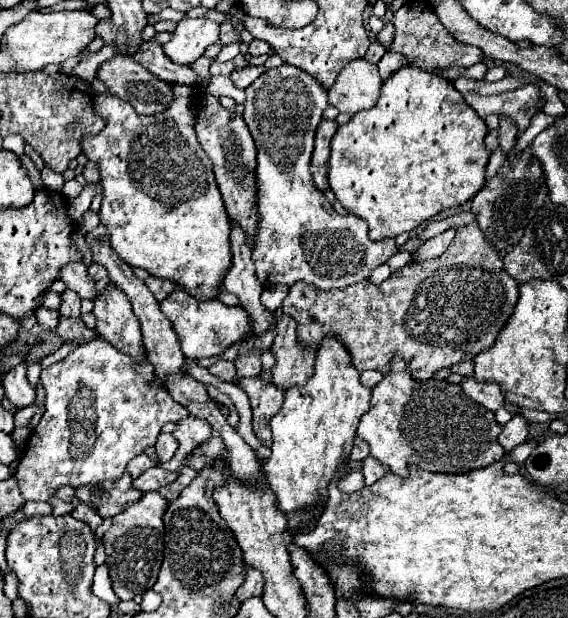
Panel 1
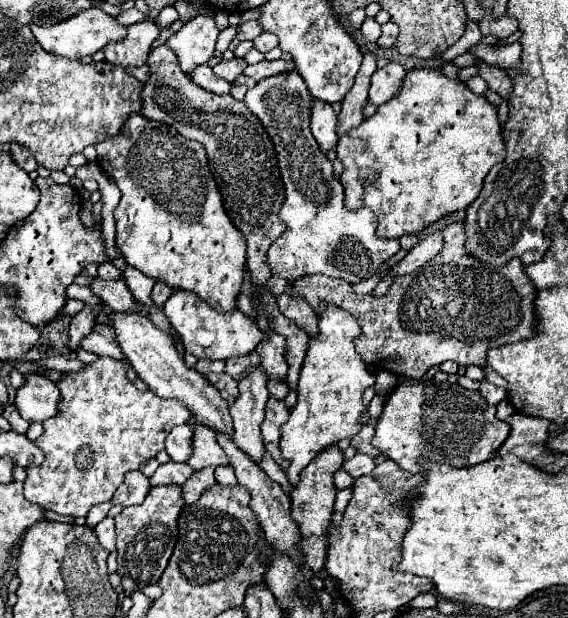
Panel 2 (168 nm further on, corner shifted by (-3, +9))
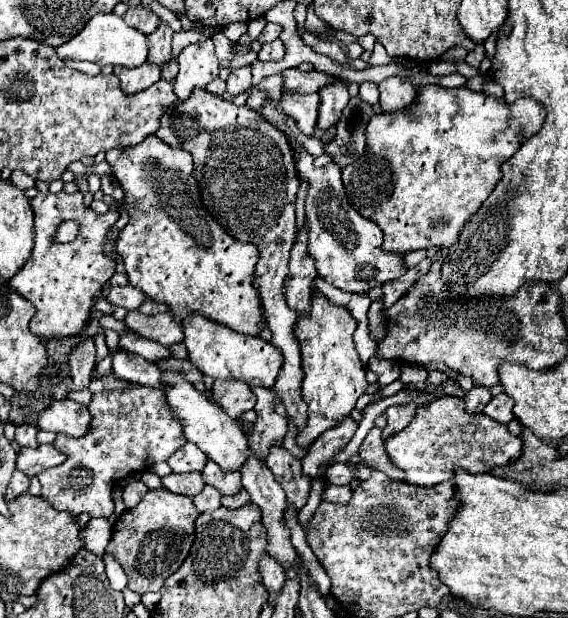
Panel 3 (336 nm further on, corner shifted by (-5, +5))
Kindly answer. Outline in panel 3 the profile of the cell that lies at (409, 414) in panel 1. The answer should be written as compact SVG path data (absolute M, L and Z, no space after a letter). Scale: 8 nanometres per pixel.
M443 396L435 402L417 408L417 416L399 434L385 442L387 454L395 466L407 474L413 486L435 486L455 476L457 468L469 474L489 472L495 466L507 466L521 456L521 438L513 436L503 424L485 414L469 414L461 398Z

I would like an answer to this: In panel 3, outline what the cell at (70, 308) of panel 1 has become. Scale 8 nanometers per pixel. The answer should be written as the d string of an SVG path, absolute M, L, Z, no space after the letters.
M85 338L69 356L69 368L71 368L71 378L73 378L75 390L89 388L95 366L97 366L97 356L95 356L93 340Z

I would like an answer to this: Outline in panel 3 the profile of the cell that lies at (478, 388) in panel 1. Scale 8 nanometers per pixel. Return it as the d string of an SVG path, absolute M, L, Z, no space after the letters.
M503 392L499 396L495 396L483 410L489 418L493 418L495 422L499 422L507 426L513 420L513 400L509 400L509 396Z

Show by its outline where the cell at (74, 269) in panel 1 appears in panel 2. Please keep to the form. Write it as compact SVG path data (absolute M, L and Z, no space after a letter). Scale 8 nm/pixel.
M99 276L89 278L91 282L91 290L95 296L99 296L107 306L111 306L111 310L115 312L137 312L139 306L133 300L133 294L129 292L127 284L123 280L103 280Z

